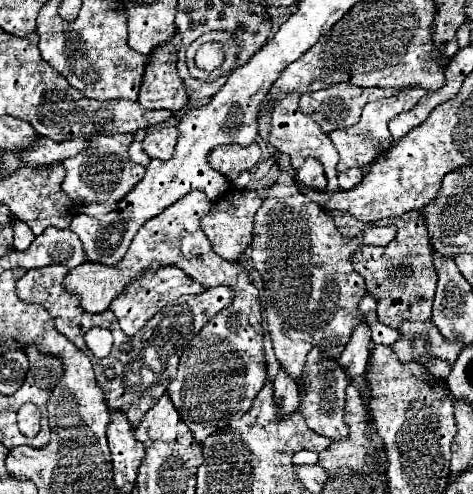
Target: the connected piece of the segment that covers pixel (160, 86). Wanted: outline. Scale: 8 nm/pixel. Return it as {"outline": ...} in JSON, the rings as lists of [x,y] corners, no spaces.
{"outline":[[[175,32],[165,44],[157,46],[147,58],[147,66],[145,66],[145,72],[143,72],[143,80],[141,80],[141,90],[139,90],[139,104],[147,110],[169,110],[171,112],[177,112],[183,110],[187,104],[189,104],[189,98],[187,98],[187,88],[175,68],[177,64],[177,54],[179,54],[179,48],[181,48],[181,34]]]}

